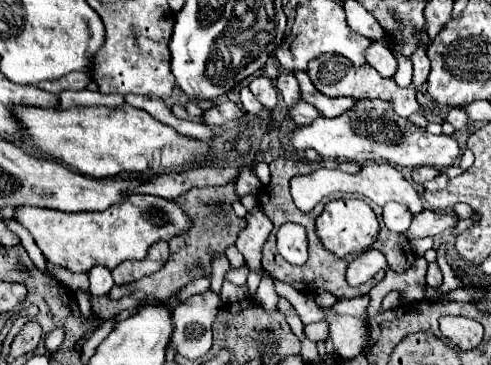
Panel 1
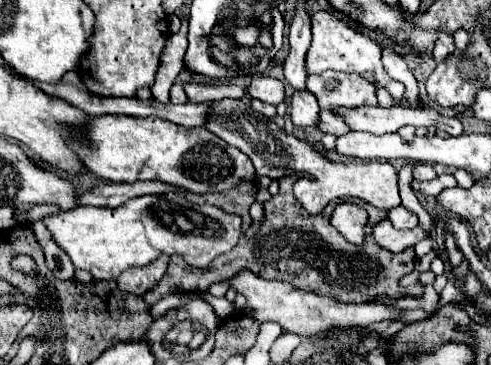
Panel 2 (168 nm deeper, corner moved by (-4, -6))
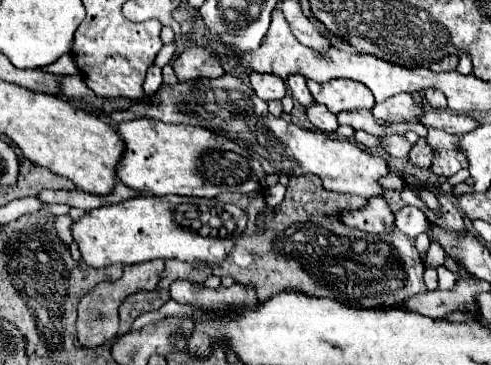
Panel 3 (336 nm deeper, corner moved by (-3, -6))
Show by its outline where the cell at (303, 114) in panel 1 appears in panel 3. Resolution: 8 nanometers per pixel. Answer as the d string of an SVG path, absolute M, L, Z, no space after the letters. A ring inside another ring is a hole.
M353 110L353 112L339 112L337 114L339 124L347 124L353 130L365 130L367 134L375 134L375 136L385 136L385 134L393 134L393 132L407 132L407 130L415 130L419 136L427 136L427 128L423 124L379 124L371 110Z

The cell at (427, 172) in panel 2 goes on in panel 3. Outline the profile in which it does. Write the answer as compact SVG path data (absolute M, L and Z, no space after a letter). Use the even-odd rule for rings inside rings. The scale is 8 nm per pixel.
M419 138L419 142L411 148L411 152L409 152L409 160L411 160L415 166L423 168L423 170L431 168L433 154L431 154L431 146L427 144L425 138Z

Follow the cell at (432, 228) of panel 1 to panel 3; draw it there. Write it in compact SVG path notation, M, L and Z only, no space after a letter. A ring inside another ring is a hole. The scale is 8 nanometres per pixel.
M373 198L369 200L365 210L345 212L341 220L345 220L345 224L349 224L351 228L357 228L369 234L385 234L393 230L393 212L385 202L385 198Z

